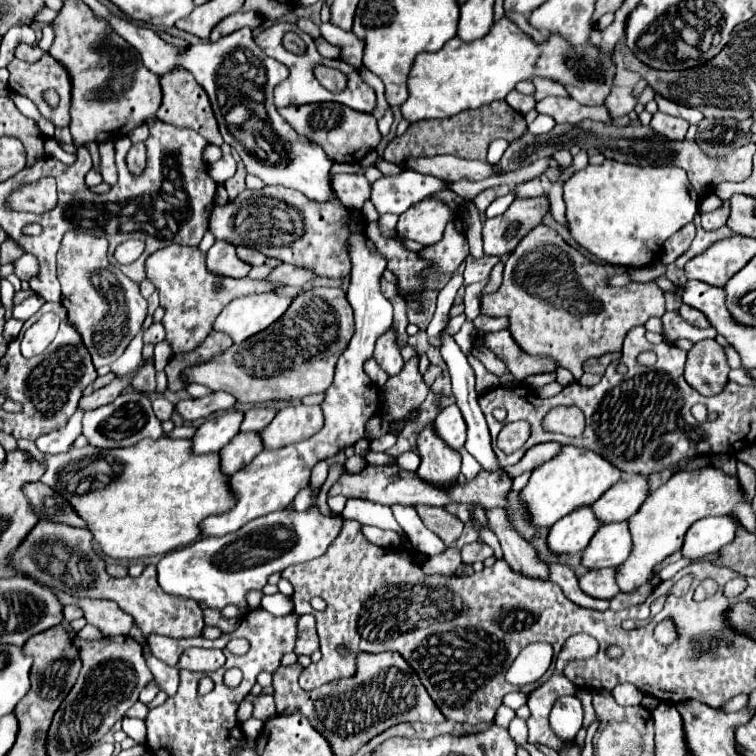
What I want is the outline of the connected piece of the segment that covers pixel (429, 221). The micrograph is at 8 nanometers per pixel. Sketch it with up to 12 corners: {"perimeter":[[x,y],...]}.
{"perimeter":[[423,199],[399,217],[397,235],[423,245],[443,237],[455,213]]}

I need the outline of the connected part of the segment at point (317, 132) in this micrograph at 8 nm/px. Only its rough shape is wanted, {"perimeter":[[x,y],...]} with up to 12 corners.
{"perimeter":[[341,103],[279,113],[337,163],[381,141],[377,119]]}

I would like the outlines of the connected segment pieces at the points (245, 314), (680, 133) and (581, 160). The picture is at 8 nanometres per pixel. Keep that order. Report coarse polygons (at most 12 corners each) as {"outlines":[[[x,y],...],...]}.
{"outlines":[[[239,297],[213,331],[243,343],[287,311],[289,297]],[[659,113],[651,129],[671,141],[683,141],[687,121]],[[587,151],[573,157],[573,167],[565,169],[565,175],[587,167],[589,155]]]}

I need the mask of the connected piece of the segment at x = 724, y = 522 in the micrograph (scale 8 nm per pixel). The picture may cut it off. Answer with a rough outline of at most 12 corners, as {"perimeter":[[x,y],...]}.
{"perimeter":[[707,517],[693,523],[681,547],[695,561],[735,537],[735,521]]}

